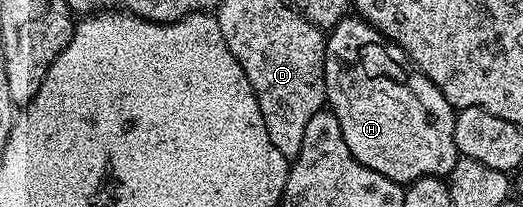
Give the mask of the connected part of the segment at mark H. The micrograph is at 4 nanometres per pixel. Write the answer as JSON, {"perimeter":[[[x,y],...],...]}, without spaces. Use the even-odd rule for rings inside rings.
{"perimeter":[[[345,16],[337,25],[330,27],[326,35],[326,46],[324,48],[324,92],[326,94],[326,105],[331,113],[337,116],[337,124],[341,124],[341,136],[345,136],[345,144],[349,144],[349,152],[362,166],[373,168],[373,172],[381,172],[389,180],[400,184],[410,184],[418,178],[443,178],[450,175],[455,167],[455,162],[461,157],[457,144],[455,143],[455,115],[456,107],[445,100],[445,96],[433,84],[433,80],[426,78],[417,67],[409,60],[409,56],[400,46],[390,42],[380,30],[375,30],[367,22],[358,16]]]}

